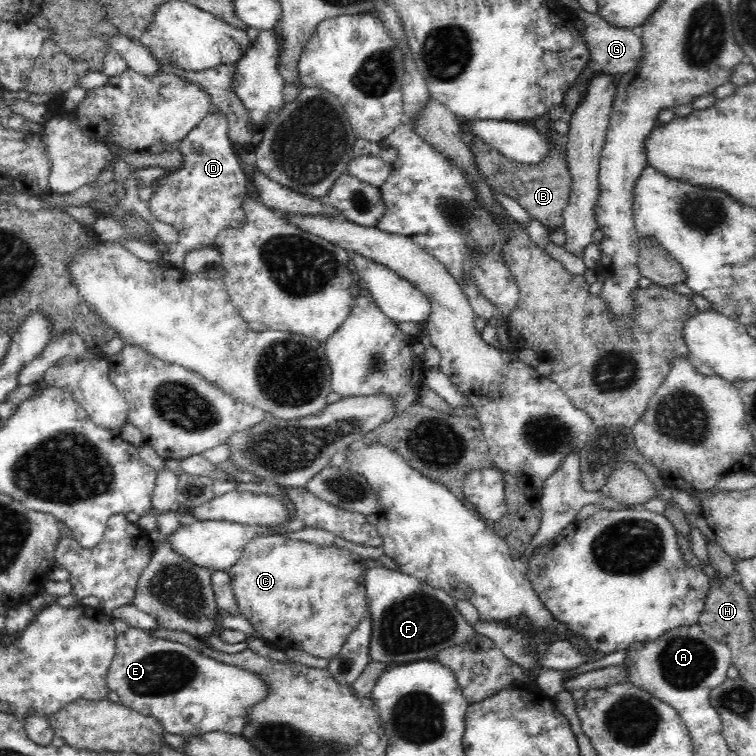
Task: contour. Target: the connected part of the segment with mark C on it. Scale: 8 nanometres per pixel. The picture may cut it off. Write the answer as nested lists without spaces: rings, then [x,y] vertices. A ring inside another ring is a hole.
[[[278,534],[258,536],[250,540],[238,562],[227,573],[238,612],[278,650],[301,649],[313,657],[330,660],[341,652],[342,644],[357,624],[362,622],[366,612],[364,560],[336,545],[316,546]]]

